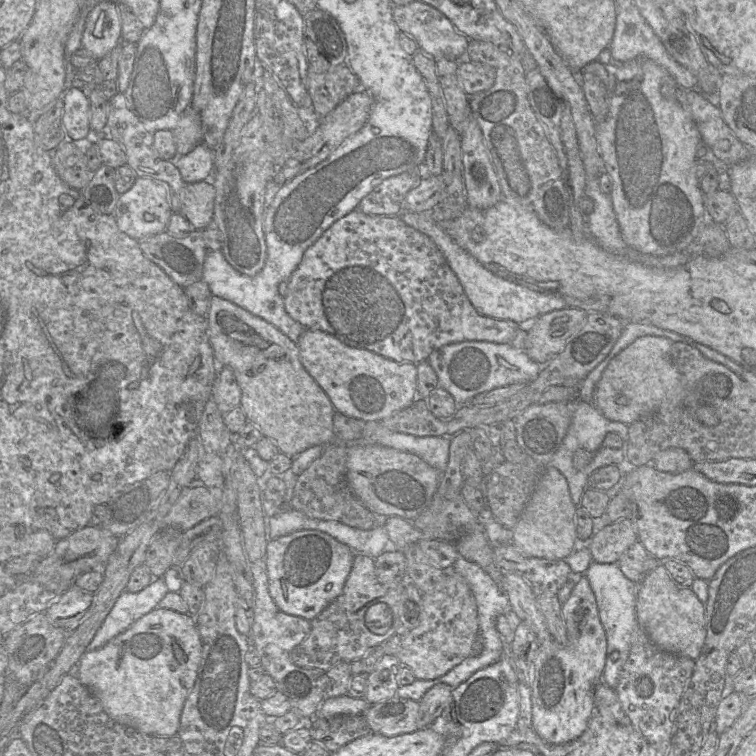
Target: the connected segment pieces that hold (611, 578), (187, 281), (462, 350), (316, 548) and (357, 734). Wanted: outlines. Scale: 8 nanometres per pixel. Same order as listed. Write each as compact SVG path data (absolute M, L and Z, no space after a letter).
M592 562L584 574L593 590L598 607L601 624L604 628L607 640L607 657L602 674L602 683L611 680L611 668L609 654L614 651L619 653L619 658L626 661L632 644L632 633L636 626L636 601L638 585L628 580L616 563L597 563Z
M194 229L183 238L174 237L165 230L137 241L143 254L182 288L202 280L204 260L208 252L202 230Z
M464 341L444 345L427 359L438 376L438 385L449 392L458 406L465 405L476 395L516 383L535 380L543 365L531 360L510 343Z
M301 530L270 539L267 544L270 595L283 612L312 620L342 592L355 554L348 545L319 530Z
M363 714L317 717L303 720L312 740L322 744L330 753L337 751L347 743L371 733Z

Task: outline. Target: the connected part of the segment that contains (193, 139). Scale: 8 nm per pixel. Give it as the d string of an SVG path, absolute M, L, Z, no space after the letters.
M189 106L182 114L173 132L177 155L192 151L203 139L203 128L200 115Z

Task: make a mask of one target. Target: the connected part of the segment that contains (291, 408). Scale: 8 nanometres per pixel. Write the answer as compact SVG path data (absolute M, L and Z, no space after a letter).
M214 295L211 297L206 317L208 337L215 360L218 366L228 366L233 370L241 389L240 406L248 421L259 429L263 437L272 440L280 452L290 458L315 445L336 443L333 426L335 409L326 393L302 365L295 342L262 318Z

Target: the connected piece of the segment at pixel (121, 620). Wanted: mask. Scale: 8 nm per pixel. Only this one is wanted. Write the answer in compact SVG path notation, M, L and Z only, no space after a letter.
M163 577L137 593L124 591L96 632L87 651L94 651L126 631L134 622L158 607L169 592Z

